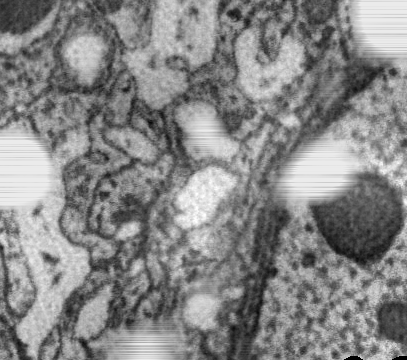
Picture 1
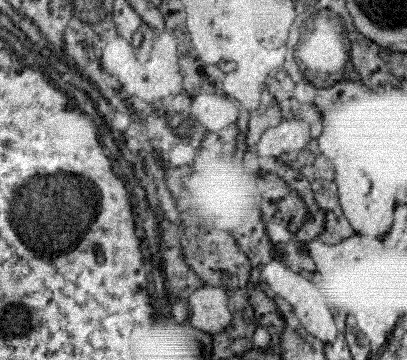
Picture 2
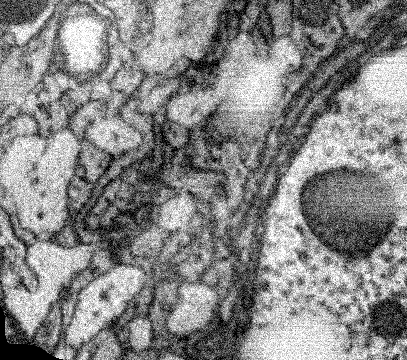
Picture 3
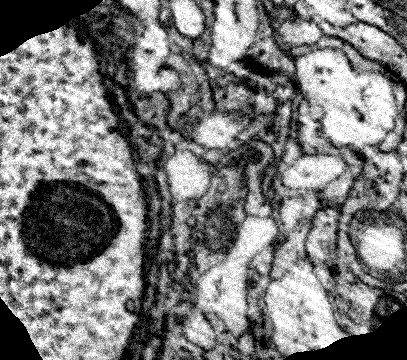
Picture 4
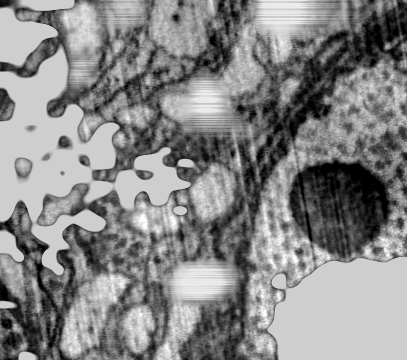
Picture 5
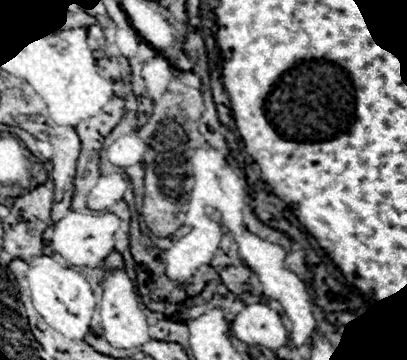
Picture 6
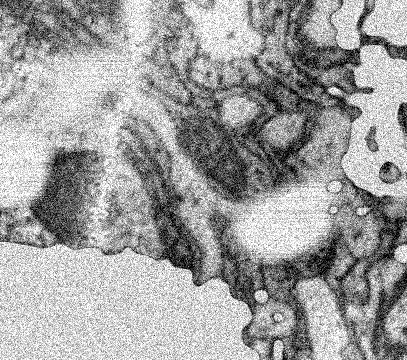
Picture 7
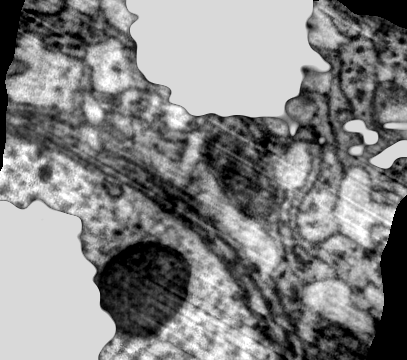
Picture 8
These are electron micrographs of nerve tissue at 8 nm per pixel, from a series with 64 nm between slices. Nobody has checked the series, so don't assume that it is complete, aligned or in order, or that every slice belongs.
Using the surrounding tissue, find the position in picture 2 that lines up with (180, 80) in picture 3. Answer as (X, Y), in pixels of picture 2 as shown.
(226, 80)

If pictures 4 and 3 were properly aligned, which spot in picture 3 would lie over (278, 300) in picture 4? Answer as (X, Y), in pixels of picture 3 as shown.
(197, 39)

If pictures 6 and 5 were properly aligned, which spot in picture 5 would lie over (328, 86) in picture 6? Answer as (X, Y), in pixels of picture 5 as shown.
(357, 205)

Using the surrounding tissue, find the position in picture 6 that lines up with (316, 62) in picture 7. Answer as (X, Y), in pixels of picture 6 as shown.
(33, 177)

